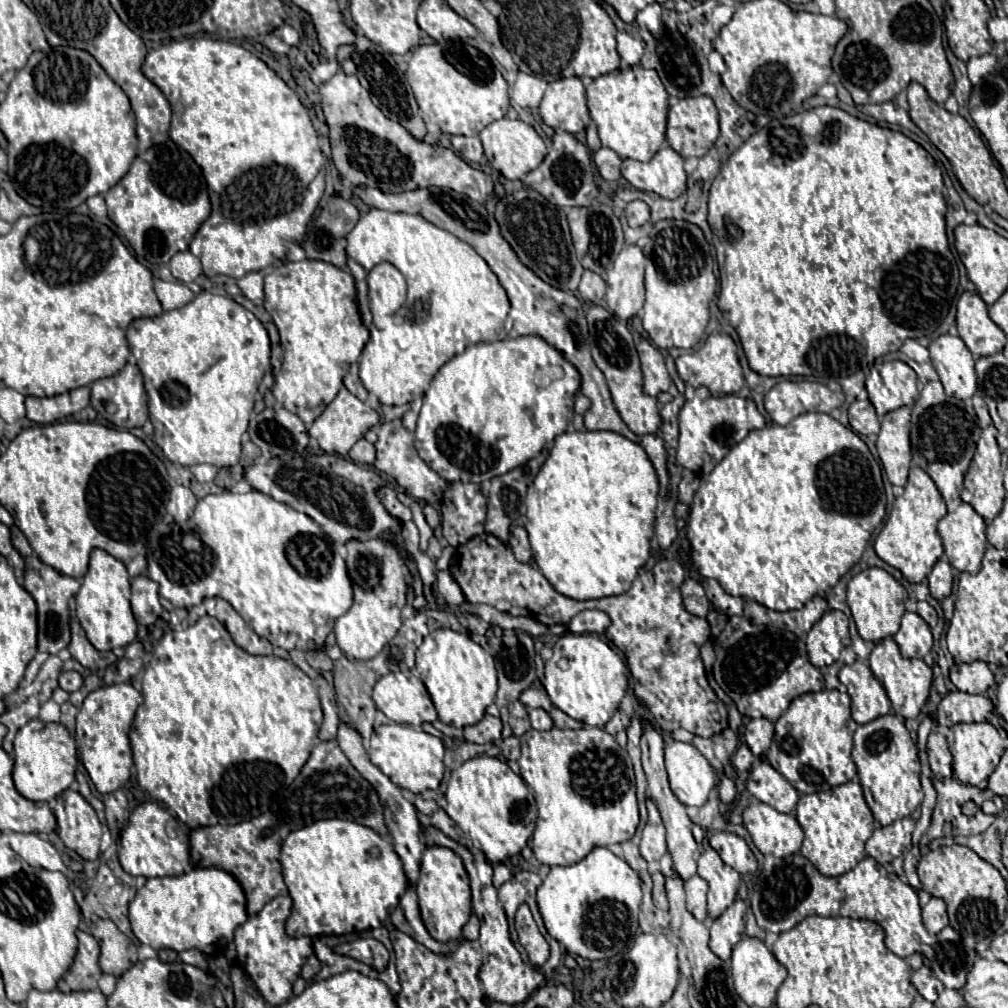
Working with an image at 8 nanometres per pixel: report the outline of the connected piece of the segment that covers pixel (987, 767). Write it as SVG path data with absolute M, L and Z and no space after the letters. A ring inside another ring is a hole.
M989 722L955 724L953 772L963 784L979 786L991 776L1003 756L1003 738Z

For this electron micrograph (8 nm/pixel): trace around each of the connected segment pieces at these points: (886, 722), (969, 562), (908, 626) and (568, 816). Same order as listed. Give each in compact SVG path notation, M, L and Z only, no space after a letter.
M885 714L869 724L861 724L853 738L853 762L865 792L865 802L881 826L911 816L923 802L921 762L903 720Z
M961 504L955 512L943 516L939 520L937 529L941 540L943 540L943 548L947 552L951 566L957 568L959 572L969 572L969 574L979 572L981 560L983 560L983 554L985 554L985 548L987 548L983 518L969 504Z
M905 612L901 628L893 640L907 658L923 658L933 646L933 636L927 622L915 612Z
M531 728L519 740L521 740L521 758L519 758L521 776L525 784L533 790L539 808L537 826L531 836L531 848L541 864L569 866L583 860L597 846L611 846L631 840L639 824L635 774L627 750L617 744L615 736L599 728L581 728L581 730L551 728L547 732Z

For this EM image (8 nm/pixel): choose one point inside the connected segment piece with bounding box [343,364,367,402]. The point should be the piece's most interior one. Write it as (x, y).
(352, 383)

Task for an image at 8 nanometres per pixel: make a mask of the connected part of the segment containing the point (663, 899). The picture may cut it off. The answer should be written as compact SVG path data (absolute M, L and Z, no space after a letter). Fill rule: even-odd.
M659 872L653 874L653 902L657 908L667 910L667 896L665 896L665 880Z

